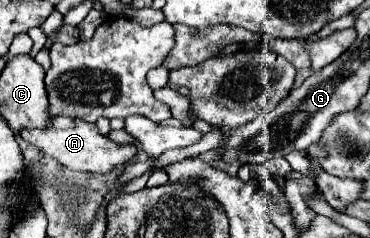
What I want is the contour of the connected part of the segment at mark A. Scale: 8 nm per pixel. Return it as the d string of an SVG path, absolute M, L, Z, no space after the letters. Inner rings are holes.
M56 116L52 120L52 128L44 128L44 130L22 130L20 136L38 146L42 152L46 152L48 156L56 158L60 164L64 164L70 170L78 170L78 172L94 172L94 174L110 174L114 168L128 164L136 154L138 148L134 144L128 146L120 146L114 144L108 136L102 136L96 128L96 124L88 124L84 120L78 118L66 118L66 116Z

